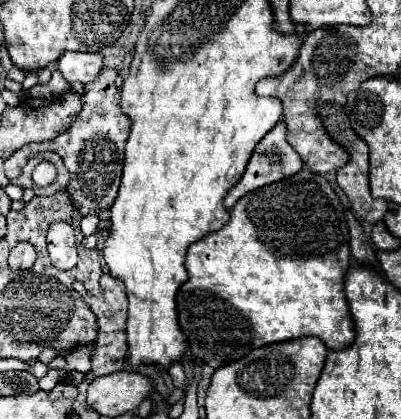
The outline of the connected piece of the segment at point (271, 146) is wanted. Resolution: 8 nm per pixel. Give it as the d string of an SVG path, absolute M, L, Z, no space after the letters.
M283 123L275 125L275 127L261 139L261 143L257 145L257 149L253 151L251 161L249 161L249 165L247 165L247 169L245 169L241 181L239 181L235 187L229 189L229 193L227 193L227 197L225 197L225 207L231 209L245 193L251 193L251 191L255 191L255 189L259 189L259 187L265 187L265 185L269 185L269 183L281 181L281 179L285 179L285 177L289 177L289 175L301 171L303 167L305 167L305 165L303 165L301 157L297 155L297 151L295 151L295 149L287 143L287 139L285 139L285 125L283 125Z

